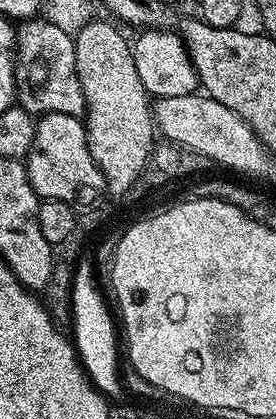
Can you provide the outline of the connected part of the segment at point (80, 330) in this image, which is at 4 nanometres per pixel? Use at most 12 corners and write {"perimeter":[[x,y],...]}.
{"perimeter":[[94,262],[73,271],[71,339],[94,387],[125,391],[119,333]]}

